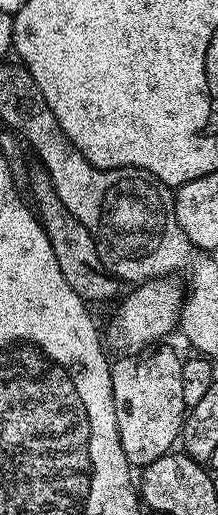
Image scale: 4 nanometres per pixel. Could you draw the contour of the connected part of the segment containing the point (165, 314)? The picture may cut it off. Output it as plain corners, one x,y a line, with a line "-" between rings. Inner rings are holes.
170,277
161,279
151,279
149,283
144,283
133,288
134,291
126,300
123,298
117,304
118,316
114,319
114,328
110,332
105,332
104,343
111,352
118,351
119,356
133,355
138,351
145,351
148,347
153,347
170,330
178,327
178,316
182,313
184,302
184,287
182,287

